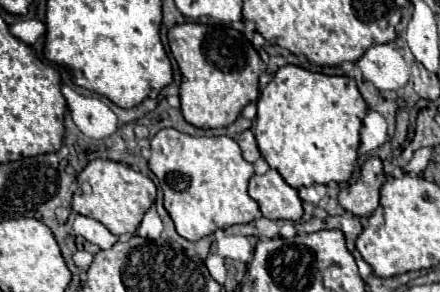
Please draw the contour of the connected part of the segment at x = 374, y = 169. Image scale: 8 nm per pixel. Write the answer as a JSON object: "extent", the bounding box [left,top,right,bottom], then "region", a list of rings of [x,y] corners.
{"extent":[338,156,386,216],"region":[[[372,156],[360,168],[360,178],[354,186],[340,190],[338,202],[344,210],[352,212],[354,216],[370,216],[378,206],[380,188],[386,182],[380,158]]]}

